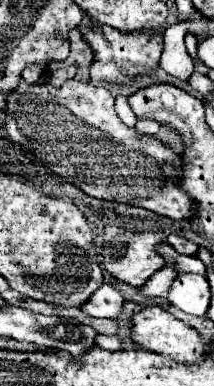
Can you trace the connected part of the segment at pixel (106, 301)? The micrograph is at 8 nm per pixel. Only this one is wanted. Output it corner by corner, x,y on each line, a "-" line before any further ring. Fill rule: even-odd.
104,283
98,291
94,291
94,295
90,295
86,305
82,305
80,309
90,317
116,317
122,305
122,295
112,285

